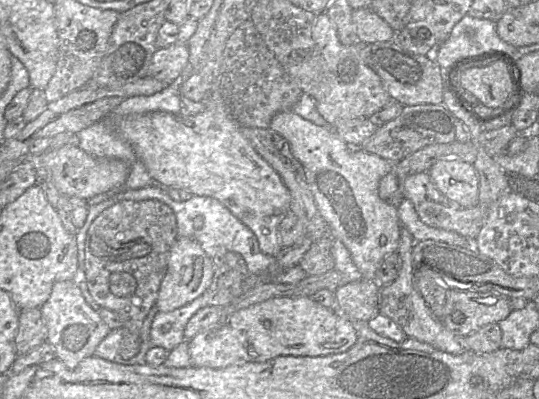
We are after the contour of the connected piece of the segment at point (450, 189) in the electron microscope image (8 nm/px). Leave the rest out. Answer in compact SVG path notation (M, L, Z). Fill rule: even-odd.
M441 159L427 172L448 199L466 208L479 204L479 176L473 164L460 159Z

